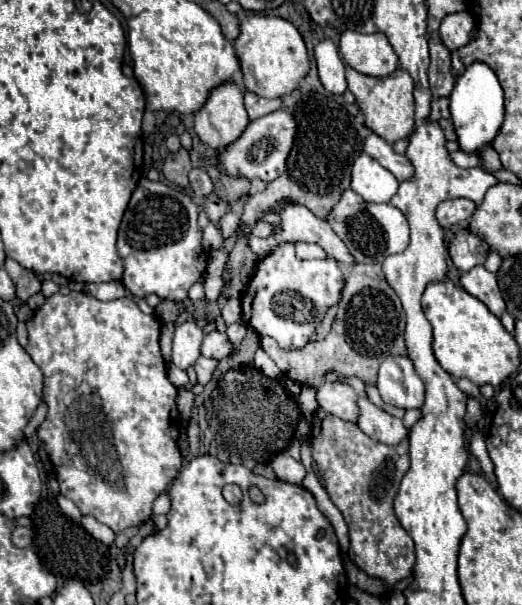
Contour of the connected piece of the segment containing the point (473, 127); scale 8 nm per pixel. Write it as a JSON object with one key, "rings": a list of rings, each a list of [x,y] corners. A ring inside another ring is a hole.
{"rings":[[[474,62],[456,78],[450,94],[450,118],[458,136],[458,146],[466,154],[478,154],[480,148],[492,144],[504,120],[504,92],[496,74],[484,64]]]}

